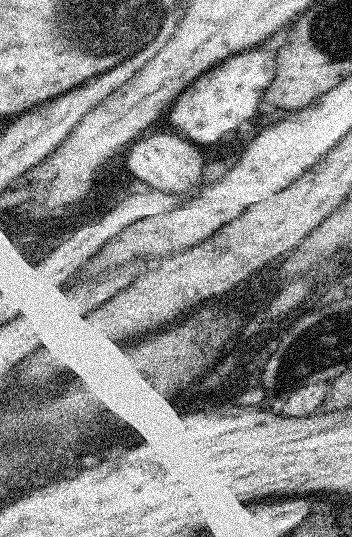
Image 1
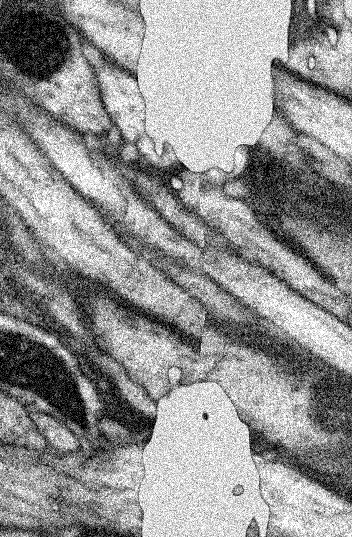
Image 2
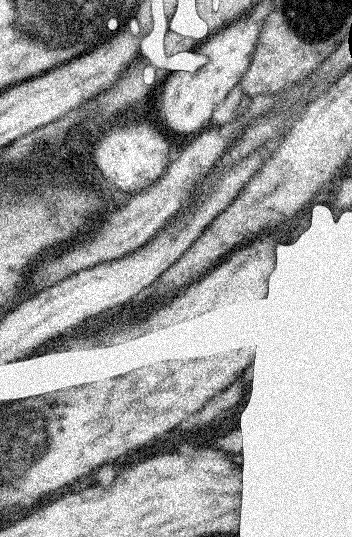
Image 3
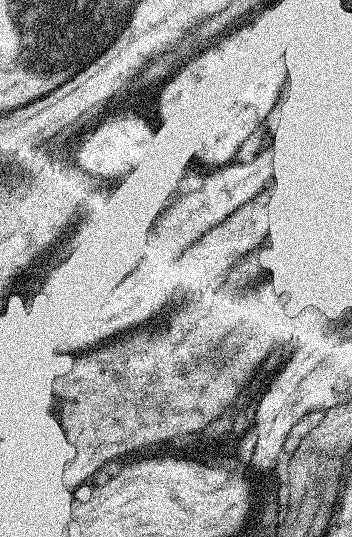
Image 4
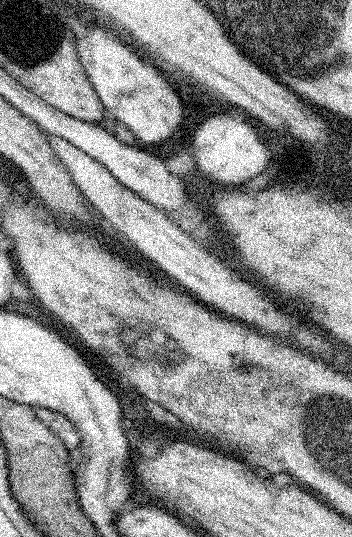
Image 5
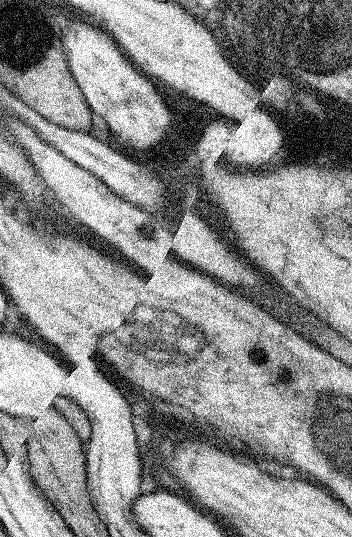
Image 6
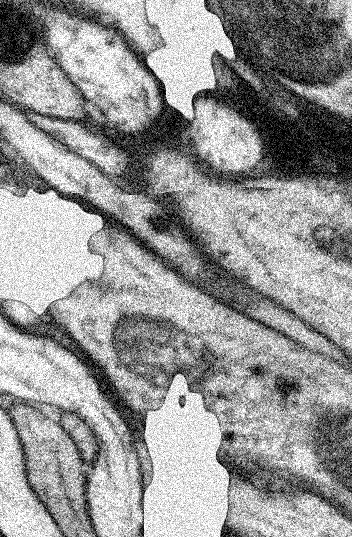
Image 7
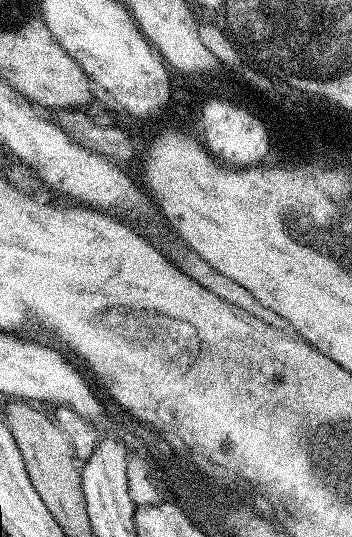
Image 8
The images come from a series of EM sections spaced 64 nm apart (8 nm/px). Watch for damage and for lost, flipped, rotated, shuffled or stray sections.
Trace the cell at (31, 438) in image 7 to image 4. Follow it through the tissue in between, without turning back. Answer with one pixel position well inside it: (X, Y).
(314, 463)

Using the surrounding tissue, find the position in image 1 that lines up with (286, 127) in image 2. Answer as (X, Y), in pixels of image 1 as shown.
(83, 135)

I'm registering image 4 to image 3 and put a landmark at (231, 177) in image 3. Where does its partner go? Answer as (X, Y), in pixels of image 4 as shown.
(258, 215)

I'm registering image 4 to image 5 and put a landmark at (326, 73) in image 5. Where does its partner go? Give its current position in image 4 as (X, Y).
(24, 75)

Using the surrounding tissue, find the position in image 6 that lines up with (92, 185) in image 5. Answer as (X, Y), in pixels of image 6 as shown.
(84, 200)

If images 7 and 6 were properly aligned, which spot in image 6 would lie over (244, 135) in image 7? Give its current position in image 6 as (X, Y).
(270, 127)

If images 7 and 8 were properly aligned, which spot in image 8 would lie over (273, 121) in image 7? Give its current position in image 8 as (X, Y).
(278, 121)

